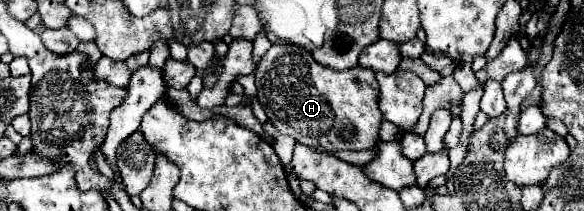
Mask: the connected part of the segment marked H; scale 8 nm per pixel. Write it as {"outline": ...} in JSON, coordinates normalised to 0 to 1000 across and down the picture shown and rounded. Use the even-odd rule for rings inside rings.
{"outline":[[[464,213],[464,232],[447,270],[437,327],[440,384],[440,479],[457,536],[461,573],[488,640],[498,640],[509,678],[526,697],[553,697],[557,716],[622,716],[635,706],[649,668],[652,526],[646,498],[646,374],[628,318],[604,318],[574,336],[567,318],[546,308],[533,251],[512,232],[509,213]]]}

